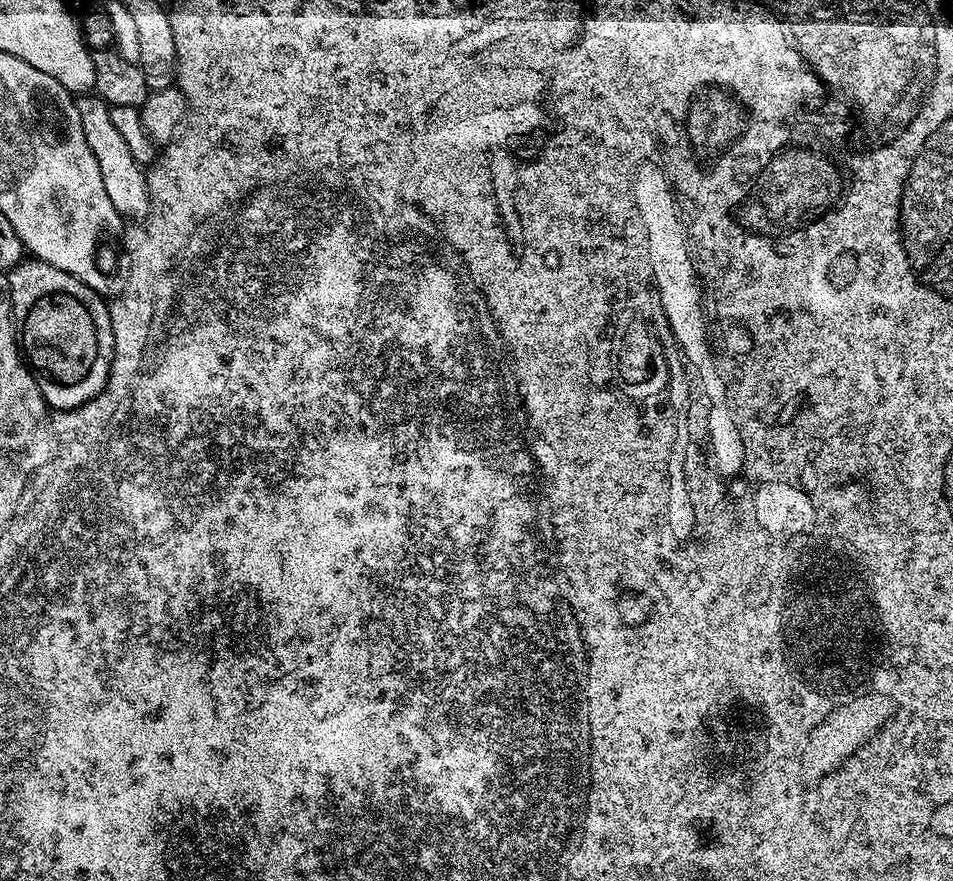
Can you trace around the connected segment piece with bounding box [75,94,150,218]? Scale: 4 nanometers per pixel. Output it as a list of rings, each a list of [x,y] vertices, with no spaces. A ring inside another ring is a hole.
[[[80,94],[75,97],[78,114],[82,118],[82,130],[86,134],[86,142],[90,151],[98,162],[98,170],[102,170],[102,182],[106,186],[106,195],[114,210],[121,217],[137,216],[143,218],[148,215],[148,181],[145,169],[130,154],[130,146],[122,139],[122,133],[115,128],[110,118],[110,105],[97,94]]]

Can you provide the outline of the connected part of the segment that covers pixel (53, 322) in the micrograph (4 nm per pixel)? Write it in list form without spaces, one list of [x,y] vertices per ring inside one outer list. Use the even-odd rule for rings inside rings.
[[[25,258],[7,273],[8,294],[12,298],[12,322],[16,325],[16,335],[20,351],[35,376],[40,393],[49,409],[66,414],[72,408],[83,407],[88,400],[99,397],[108,381],[108,370],[112,365],[113,332],[109,305],[92,288],[87,288],[78,278],[58,270],[35,258]]]

